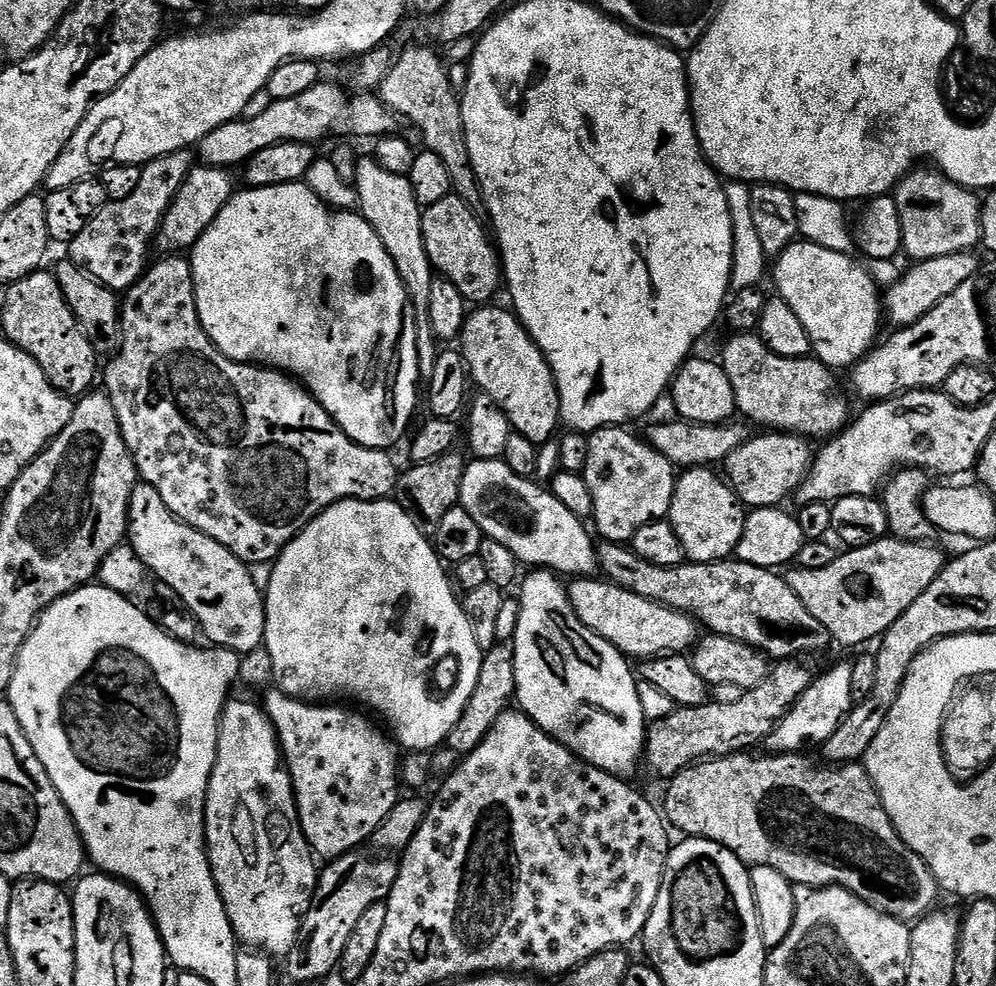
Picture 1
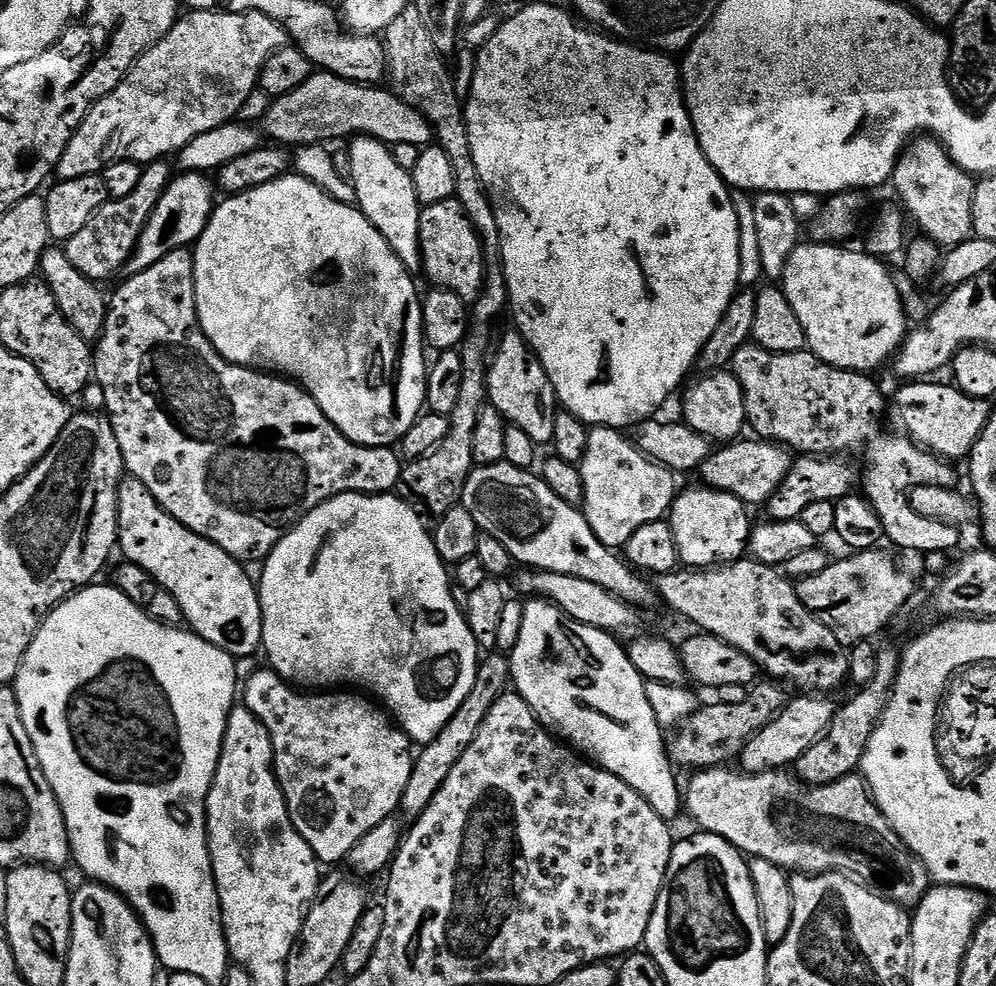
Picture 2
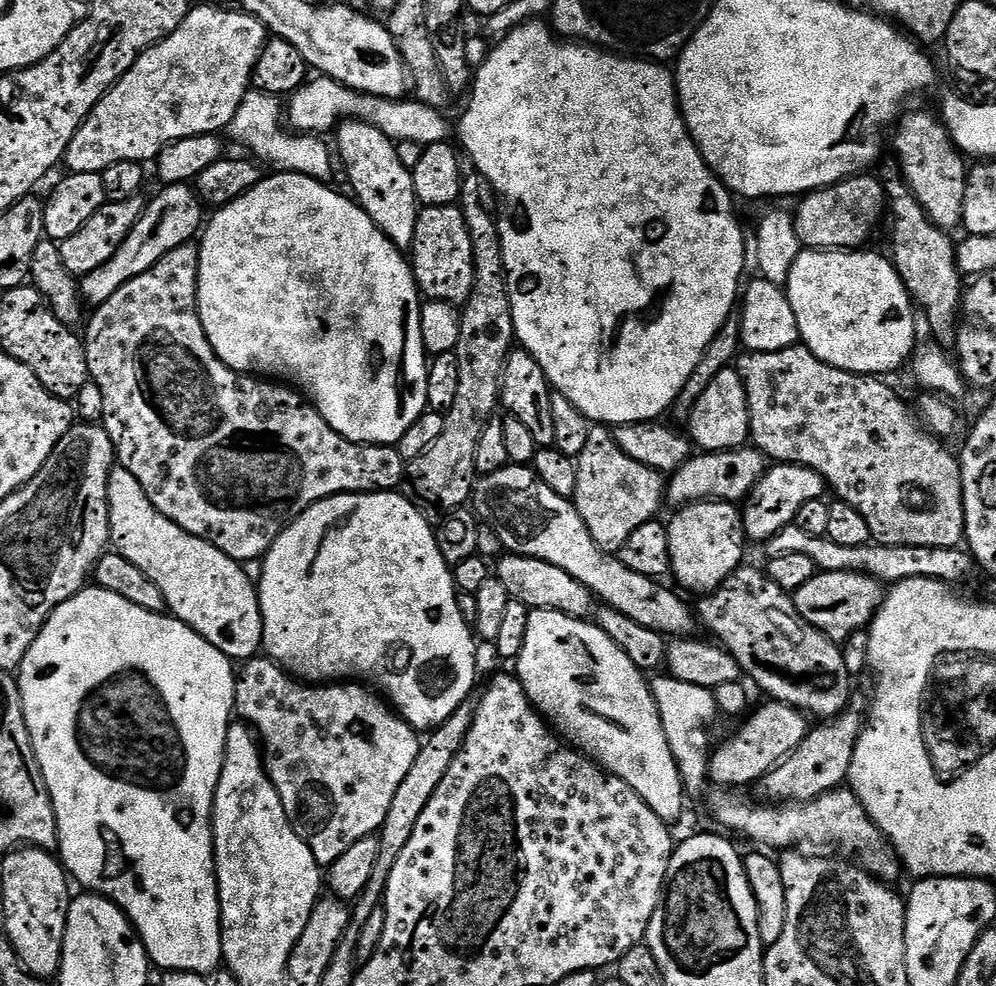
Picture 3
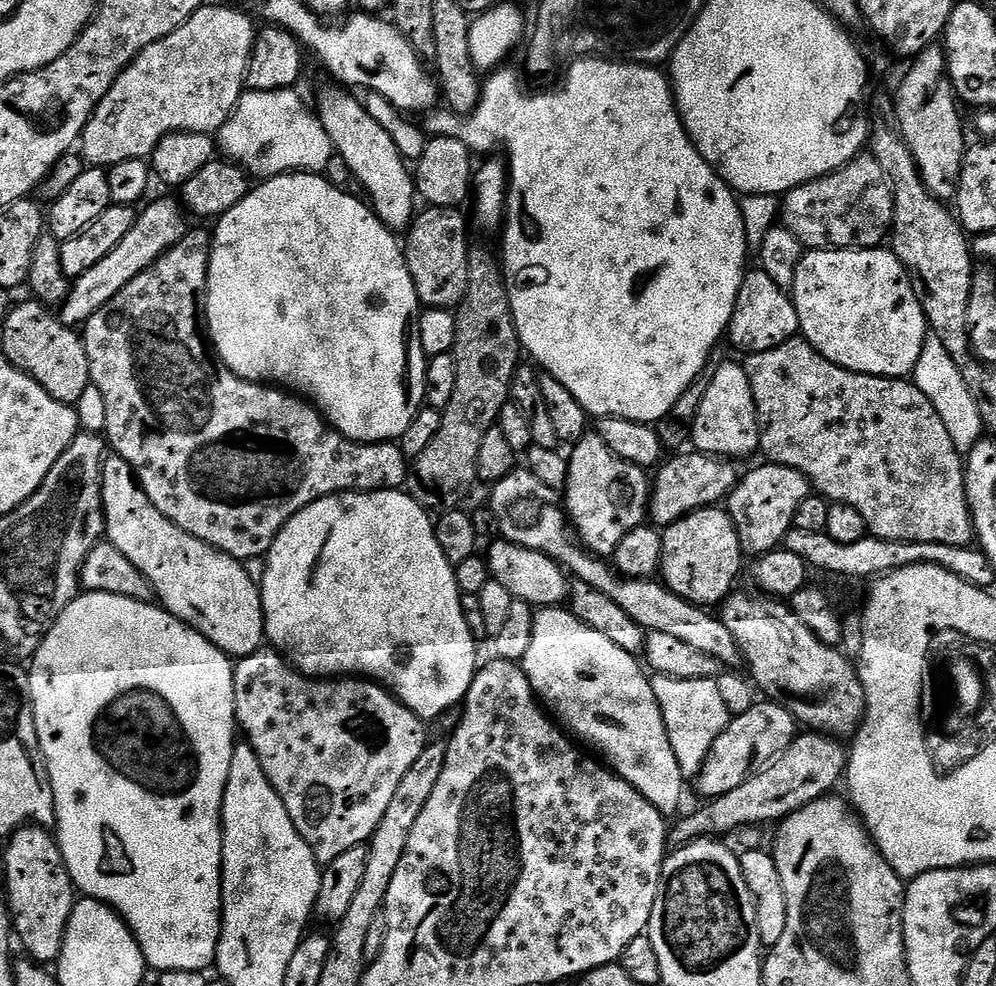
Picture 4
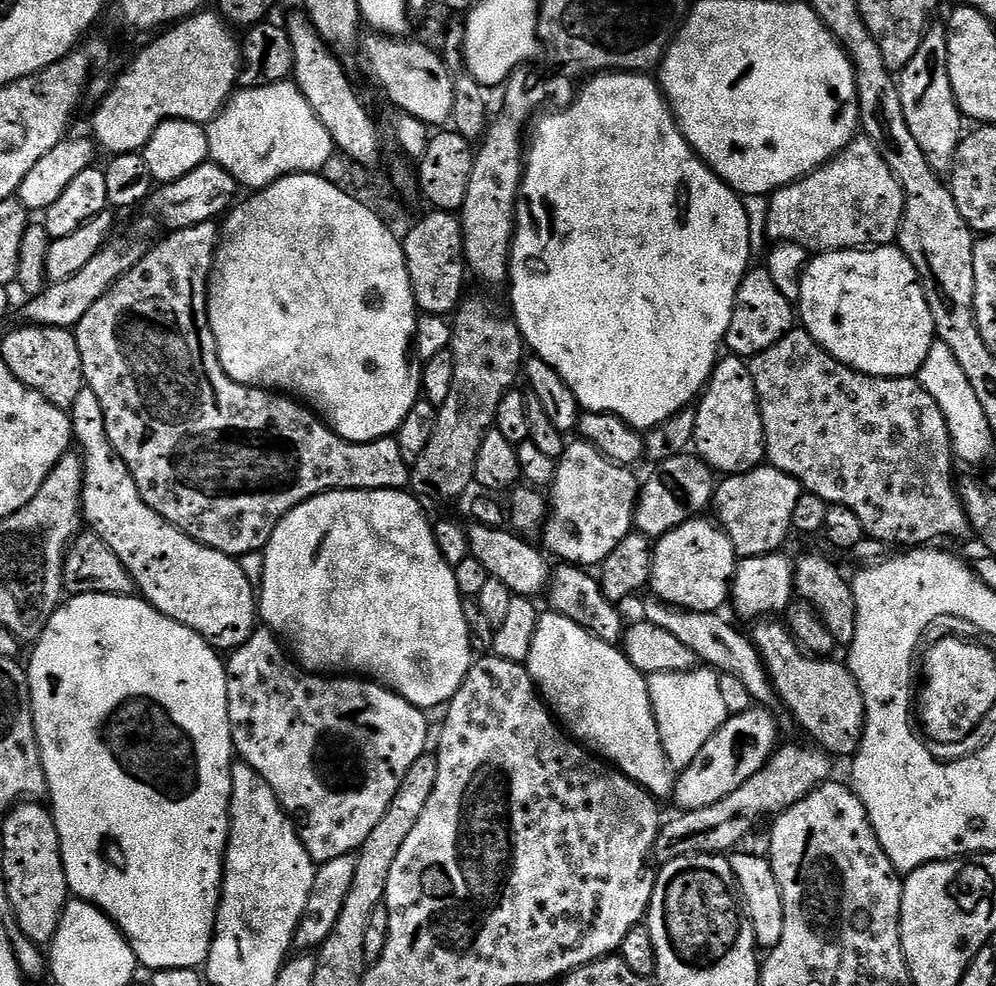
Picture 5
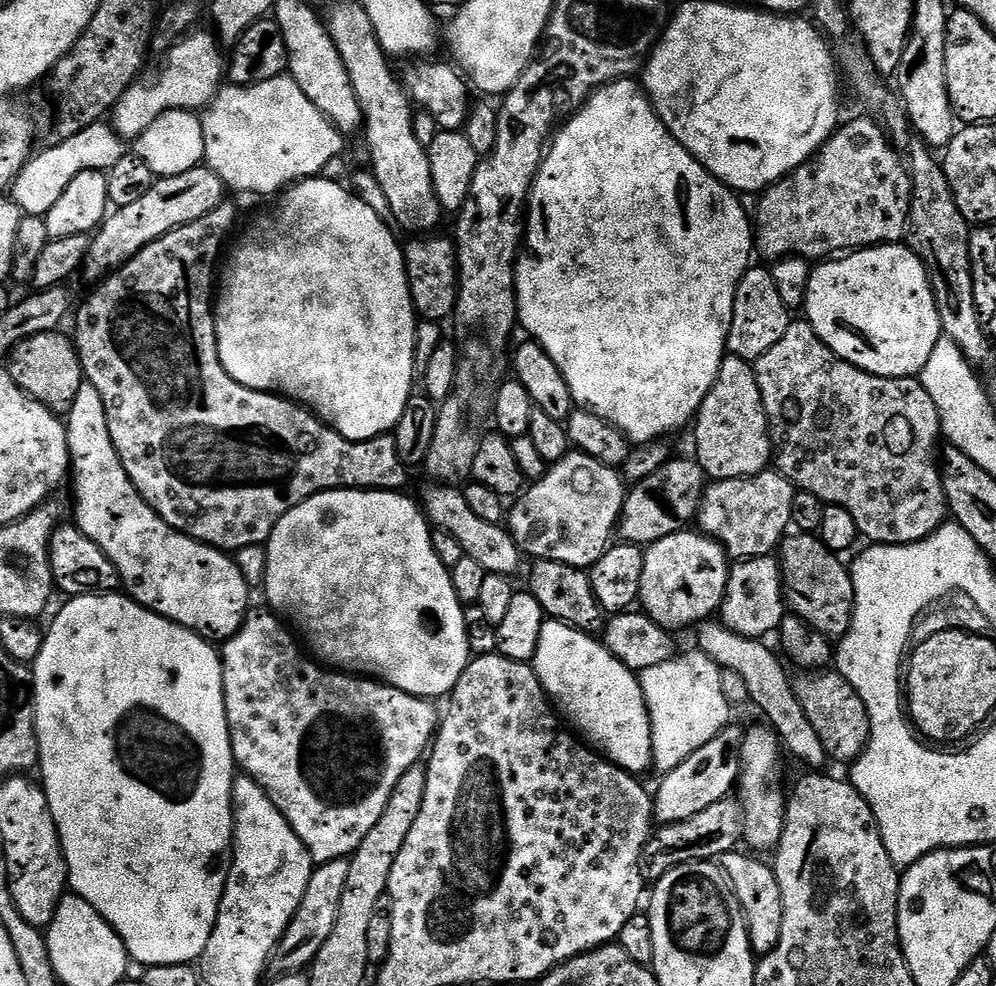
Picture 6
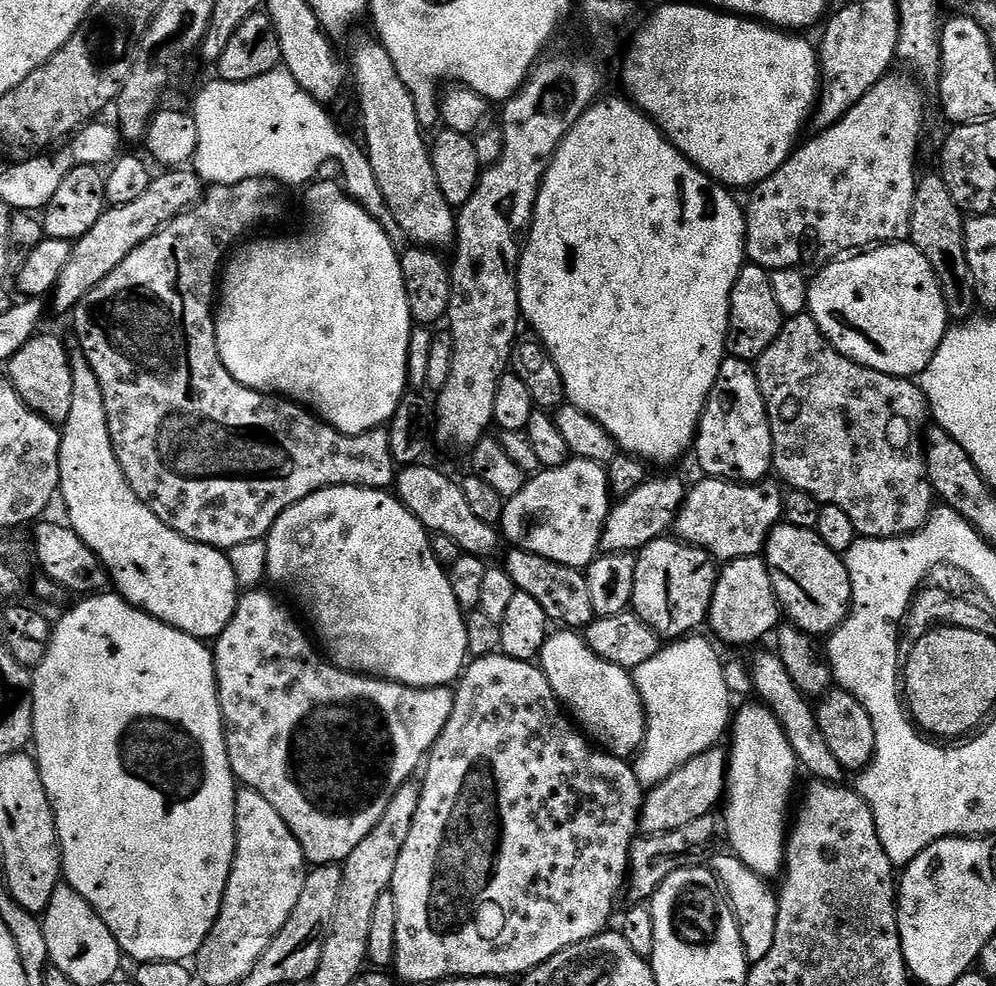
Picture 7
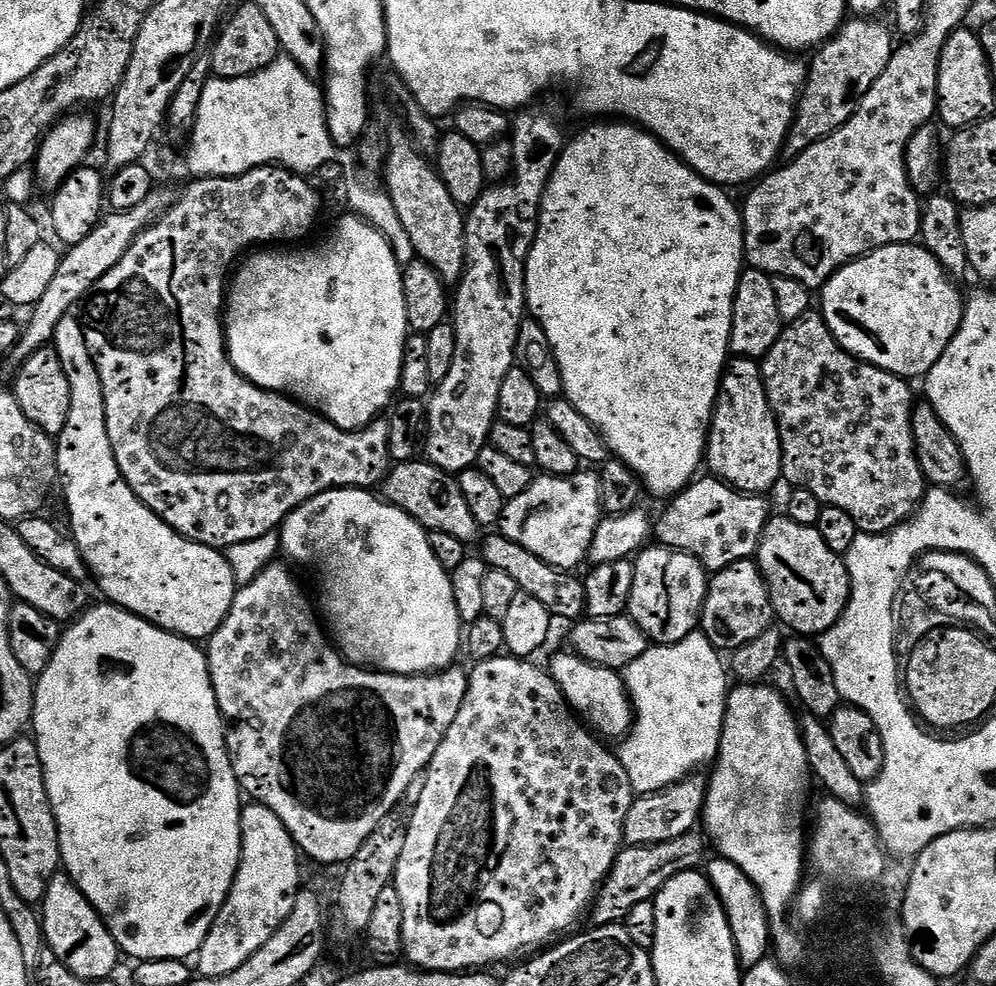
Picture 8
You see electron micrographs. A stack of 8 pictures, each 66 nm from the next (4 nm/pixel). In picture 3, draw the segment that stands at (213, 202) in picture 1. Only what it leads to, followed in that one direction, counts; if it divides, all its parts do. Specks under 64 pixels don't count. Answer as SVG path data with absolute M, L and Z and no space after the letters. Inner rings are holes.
M191 183L164 184L153 200L144 205L142 218L134 226L134 230L122 242L118 254L106 262L106 266L98 266L90 274L82 277L82 295L85 305L99 306L105 304L113 294L118 294L126 282L138 278L138 274L146 274L150 266L158 266L170 250L178 250L178 246L191 244L201 235L206 224L206 208L195 187ZM205 212L205 216L204 216Z

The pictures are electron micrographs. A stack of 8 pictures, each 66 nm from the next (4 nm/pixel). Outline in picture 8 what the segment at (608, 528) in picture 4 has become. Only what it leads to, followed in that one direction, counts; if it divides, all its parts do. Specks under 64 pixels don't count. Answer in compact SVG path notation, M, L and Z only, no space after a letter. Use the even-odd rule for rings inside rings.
M581 470L571 478L540 474L518 498L505 503L498 530L510 542L518 542L522 550L538 554L542 562L550 562L555 568L576 570L588 559L590 542L594 542L594 530L598 530L601 519L600 478L595 471Z

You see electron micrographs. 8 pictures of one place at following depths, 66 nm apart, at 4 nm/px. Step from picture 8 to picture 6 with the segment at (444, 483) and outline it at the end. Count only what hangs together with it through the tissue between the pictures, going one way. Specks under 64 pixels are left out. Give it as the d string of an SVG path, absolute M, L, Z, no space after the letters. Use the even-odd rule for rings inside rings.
M435 482L429 483L427 486L429 488L424 492L422 511L429 525L432 528L441 528L454 534L454 538L458 538L458 543L462 545L464 554L474 558L474 562L480 563L482 570L486 570L488 574L515 577L515 572L519 570L520 563L526 560L526 556L514 542L507 527L504 524L485 522L484 519L478 518L478 514L474 514L474 510L470 510L470 505L466 503L463 491L459 487Z

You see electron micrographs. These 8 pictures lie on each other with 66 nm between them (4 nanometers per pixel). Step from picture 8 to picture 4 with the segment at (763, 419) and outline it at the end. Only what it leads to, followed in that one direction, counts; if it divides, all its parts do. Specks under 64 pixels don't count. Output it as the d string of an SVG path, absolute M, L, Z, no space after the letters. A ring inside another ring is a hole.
M743 363L718 364L717 374L706 390L704 401L698 406L691 443L695 451L717 458L741 458L759 449L760 419L756 416L754 394Z

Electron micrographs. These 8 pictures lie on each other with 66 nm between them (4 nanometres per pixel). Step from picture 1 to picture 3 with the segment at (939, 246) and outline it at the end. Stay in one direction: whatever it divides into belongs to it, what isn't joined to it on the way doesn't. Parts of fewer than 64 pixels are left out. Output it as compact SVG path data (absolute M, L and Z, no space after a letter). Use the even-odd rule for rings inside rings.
M905 111L895 125L895 159L900 166L900 173L908 183L908 191L918 202L933 222L945 230L959 229L964 223L966 206L966 186L968 185L969 161L957 148L952 135L948 132L943 119L932 112Z

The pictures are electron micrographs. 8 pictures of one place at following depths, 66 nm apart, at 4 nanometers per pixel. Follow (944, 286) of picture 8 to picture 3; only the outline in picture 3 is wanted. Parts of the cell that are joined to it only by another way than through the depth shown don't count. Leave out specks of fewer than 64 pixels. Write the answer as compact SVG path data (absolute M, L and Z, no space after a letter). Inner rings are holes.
M801 250L798 254L798 262L794 262L794 270L790 270L790 278L786 285L786 291L790 298L790 306L794 309L794 318L798 318L798 330L800 331L800 339L803 347L810 349L814 354L814 358L818 358L838 370L858 372L861 376L875 376L880 378L885 375L883 372L896 372L907 360L909 363L913 359L914 353L918 348L918 343L916 344L916 316L918 320L918 312L914 307L911 294L906 290L906 286L902 282L902 278L898 274L898 270L891 259L887 255L879 256L876 252L868 251Z

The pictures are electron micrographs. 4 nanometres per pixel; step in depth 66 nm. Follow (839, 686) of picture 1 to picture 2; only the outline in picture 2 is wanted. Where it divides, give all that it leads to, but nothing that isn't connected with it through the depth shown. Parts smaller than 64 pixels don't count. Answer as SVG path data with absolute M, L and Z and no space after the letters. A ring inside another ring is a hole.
M824 694L793 695L774 722L750 738L738 757L739 767L745 772L770 772L795 765L796 760L802 758L802 754L806 754L806 750L810 750L810 746L823 736L836 716L837 707L837 701Z

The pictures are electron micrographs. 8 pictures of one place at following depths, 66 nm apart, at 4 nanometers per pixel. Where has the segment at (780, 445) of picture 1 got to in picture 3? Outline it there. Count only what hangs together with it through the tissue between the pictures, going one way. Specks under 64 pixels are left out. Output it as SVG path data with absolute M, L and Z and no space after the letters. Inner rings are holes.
M745 446L730 452L704 452L694 454L678 471L671 473L666 484L666 500L670 505L698 504L706 500L725 502L747 501L754 486L764 477L766 457L759 448Z

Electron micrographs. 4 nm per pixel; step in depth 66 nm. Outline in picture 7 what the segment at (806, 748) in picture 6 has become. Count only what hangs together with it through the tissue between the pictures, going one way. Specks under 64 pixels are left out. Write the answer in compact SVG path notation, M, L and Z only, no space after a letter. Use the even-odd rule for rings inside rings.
M775 651L760 652L750 660L752 669L752 690L758 697L759 703L771 709L778 718L790 746L796 755L797 765L808 772L813 772L815 779L820 782L840 782L845 779L844 767L834 758L822 730L818 726L818 718L813 701L794 686L794 678L790 678L790 670L782 666Z

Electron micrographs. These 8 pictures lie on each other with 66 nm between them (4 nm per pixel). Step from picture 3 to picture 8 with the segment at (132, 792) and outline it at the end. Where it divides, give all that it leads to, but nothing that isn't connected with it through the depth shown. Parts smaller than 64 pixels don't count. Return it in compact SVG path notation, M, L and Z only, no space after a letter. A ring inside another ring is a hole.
M100 602L97 608L96 605L89 607L87 612L63 629L60 645L54 650L54 658L50 658L50 666L46 666L34 687L36 704L32 707L31 727L36 728L36 749L40 751L46 790L58 826L63 871L96 908L104 925L116 939L117 948L125 957L133 956L136 962L158 958L187 961L188 956L195 957L206 934L210 934L210 926L214 926L214 918L218 918L218 910L222 910L230 894L242 850L242 793L232 769L232 760L228 757L228 744L224 741L224 720L220 716L214 686L210 682L205 649L199 643L175 636L172 632L146 622L141 616L119 608L117 604Z

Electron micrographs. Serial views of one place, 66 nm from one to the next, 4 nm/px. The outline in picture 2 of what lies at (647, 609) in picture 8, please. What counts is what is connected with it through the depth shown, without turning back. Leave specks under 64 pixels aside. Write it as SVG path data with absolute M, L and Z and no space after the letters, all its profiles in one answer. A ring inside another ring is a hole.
M707 486L688 488L672 501L670 523L674 542L678 542L680 564L692 570L703 570L732 563L748 552L748 539L752 537L753 521L748 521L749 505L734 494L719 492Z

